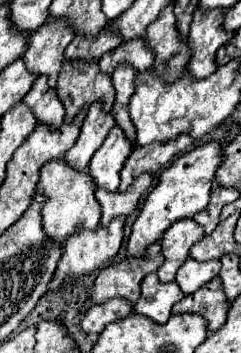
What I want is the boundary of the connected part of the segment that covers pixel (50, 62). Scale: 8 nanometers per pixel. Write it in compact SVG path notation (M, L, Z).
M47 20L43 26L39 26L31 38L29 48L23 54L23 60L31 72L47 74L49 86L53 88L57 84L57 76L61 70L61 64L65 60L65 48L73 40L73 30L69 28L67 20Z

